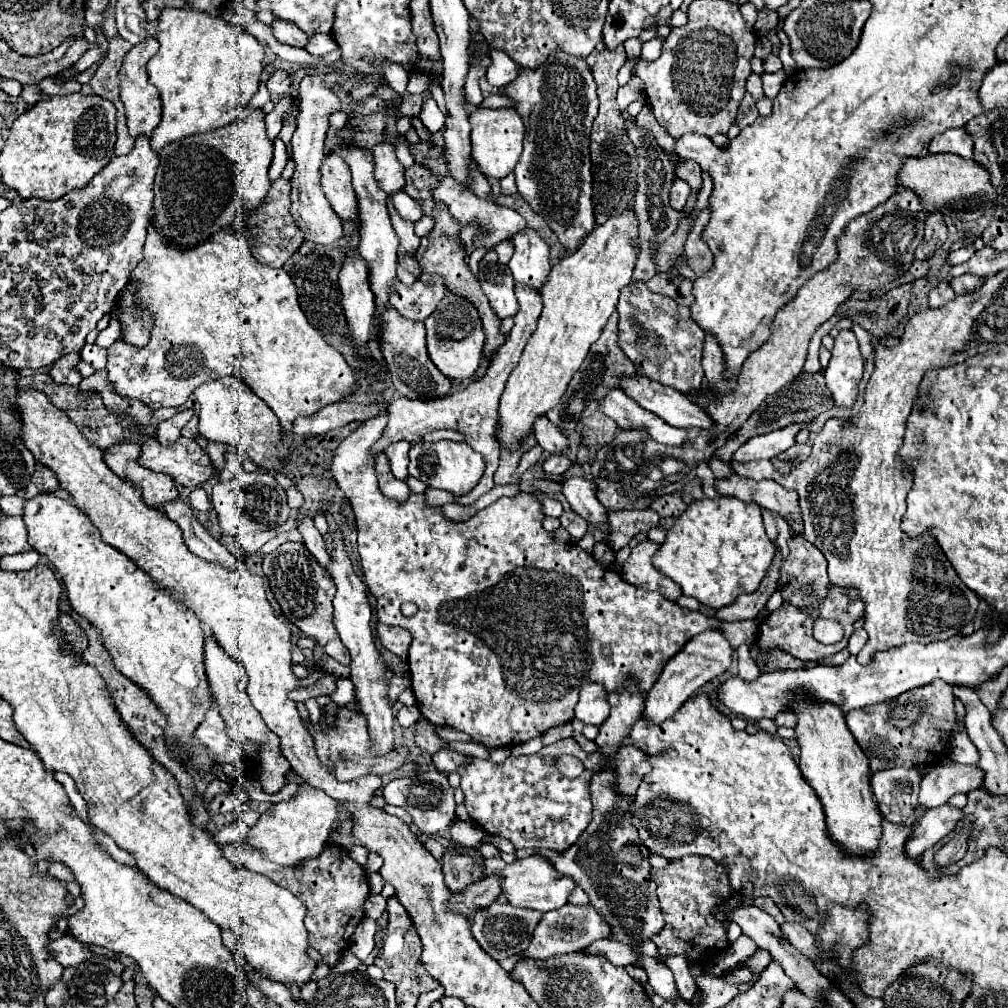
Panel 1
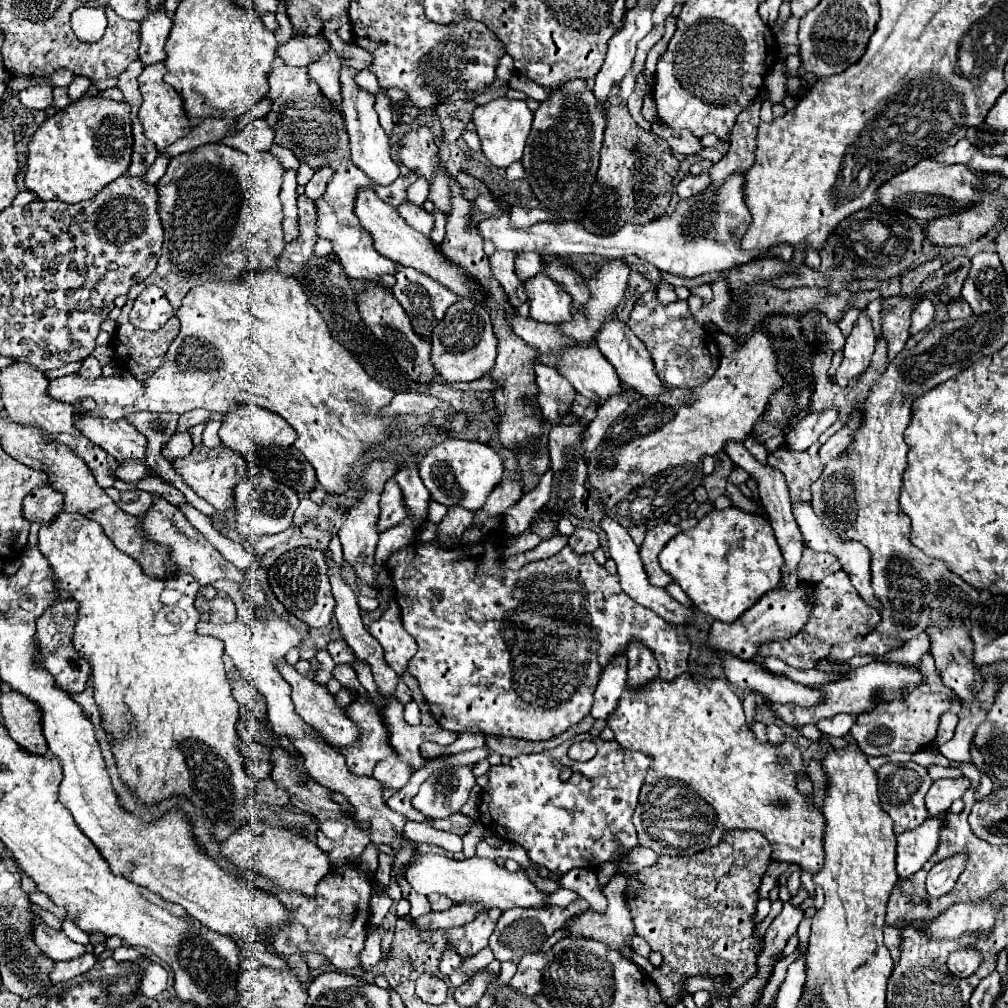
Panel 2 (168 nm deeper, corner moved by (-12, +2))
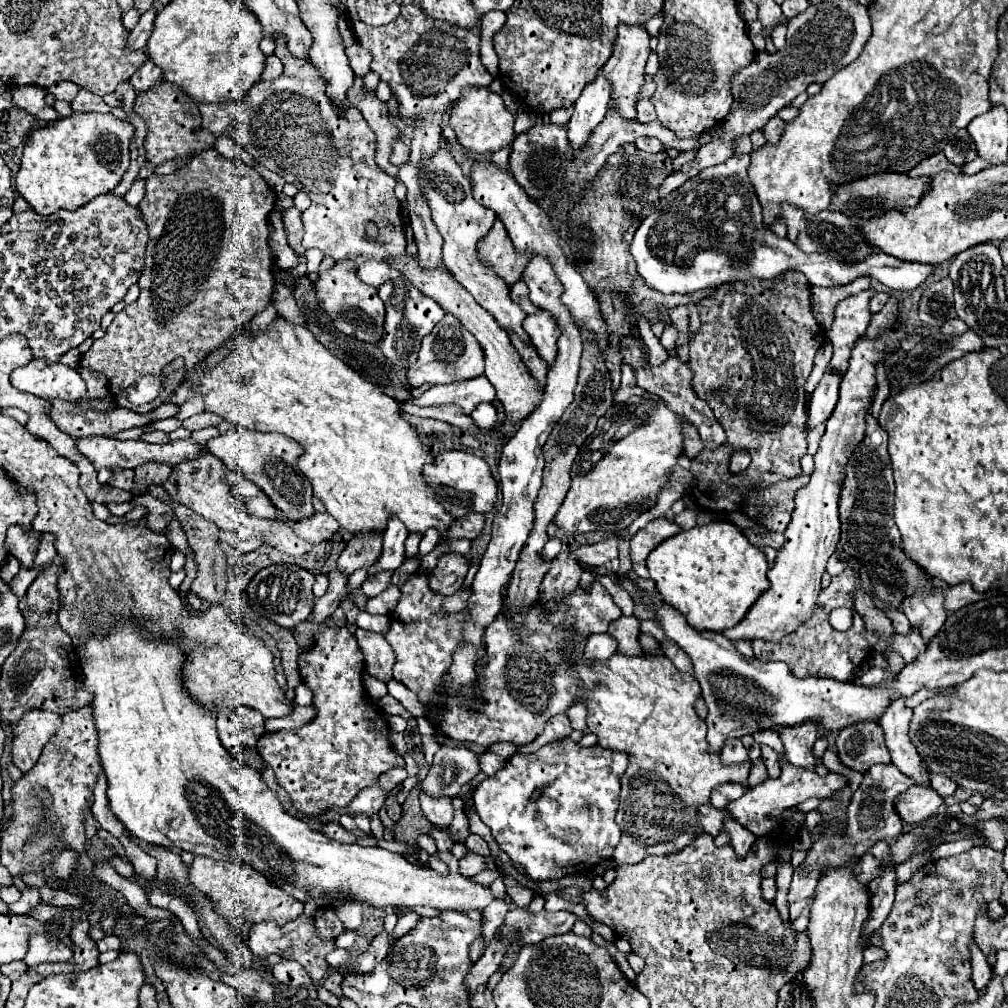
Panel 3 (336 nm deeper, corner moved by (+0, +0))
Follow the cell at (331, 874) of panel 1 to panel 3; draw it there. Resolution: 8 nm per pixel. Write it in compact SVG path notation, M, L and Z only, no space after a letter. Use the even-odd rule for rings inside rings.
M298 916L296 920L288 922L284 928L276 928L276 924L272 924L272 922L254 924L254 926L244 924L242 938L246 940L246 944L250 946L254 956L266 958L270 954L278 954L284 960L300 962L304 966L304 970L310 974L312 982L320 982L328 974L328 962L324 956L334 950L334 942L322 942L314 932L314 922L308 920L306 916Z

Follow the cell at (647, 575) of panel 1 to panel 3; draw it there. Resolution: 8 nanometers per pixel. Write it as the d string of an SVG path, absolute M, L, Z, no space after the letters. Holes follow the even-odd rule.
M654 518L634 534L634 538L630 540L630 558L632 558L632 568L640 578L648 578L648 570L646 570L648 554L660 542L676 536L680 530L682 528L676 522L670 522L666 518Z

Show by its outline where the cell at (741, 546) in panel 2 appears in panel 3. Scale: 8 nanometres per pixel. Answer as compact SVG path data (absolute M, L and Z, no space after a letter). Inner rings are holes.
M710 522L706 526L682 530L674 538L664 540L648 556L648 572L656 582L656 590L660 592L664 604L676 608L694 630L706 632L724 632L728 628L734 628L738 622L742 622L760 594L770 588L770 582L766 578L768 562L764 552L752 546L732 522Z

